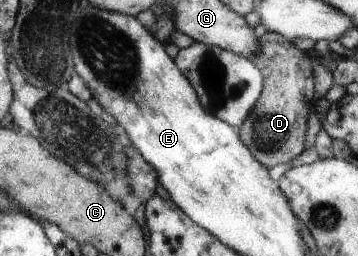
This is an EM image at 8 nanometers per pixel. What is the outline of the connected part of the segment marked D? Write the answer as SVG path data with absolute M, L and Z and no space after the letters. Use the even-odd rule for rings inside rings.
M266 31L262 35L261 48L258 53L254 53L251 60L254 65L261 69L264 74L264 91L256 103L253 112L250 113L245 123L239 126L241 140L252 150L254 157L262 165L274 167L274 165L288 163L296 155L300 155L306 149L306 119L310 113L310 105L314 101L314 71L310 59L306 57L306 52L298 49L293 41L282 37L272 31Z

